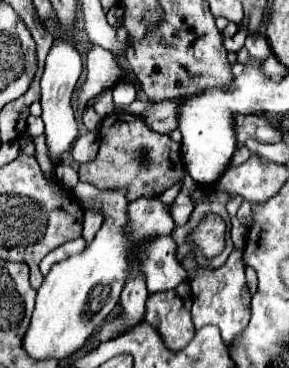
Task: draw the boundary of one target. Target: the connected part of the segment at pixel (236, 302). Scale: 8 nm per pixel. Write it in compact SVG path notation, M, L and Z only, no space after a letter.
M233 252L227 258L227 262L217 270L199 268L191 260L191 256L183 260L183 266L187 270L195 270L195 276L191 278L191 292L193 292L191 316L193 316L195 330L199 330L201 326L207 326L207 324L215 324L221 330L223 342L227 344L227 348L231 348L233 340L245 332L249 318L251 318L251 308L249 308L251 292L249 292L247 282L245 282L245 264L241 258L241 252Z

